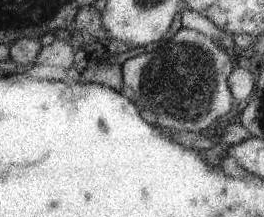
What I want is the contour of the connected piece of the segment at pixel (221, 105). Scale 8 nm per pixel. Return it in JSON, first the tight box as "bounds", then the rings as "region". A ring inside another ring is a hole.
{"bounds":[121,27,238,133],"region":[[[180,27],[161,46],[157,45],[152,51],[147,49],[145,53],[126,59],[122,64],[121,77],[124,80],[123,86],[126,86],[126,90],[130,90],[128,94],[134,96],[132,102],[156,114],[158,126],[176,132],[186,130],[186,132],[199,133],[214,120],[226,116],[226,113],[232,110],[232,105],[236,103],[228,87],[228,78],[234,67],[238,66],[238,59],[236,50],[225,49],[218,38],[198,33],[198,30]]]}

